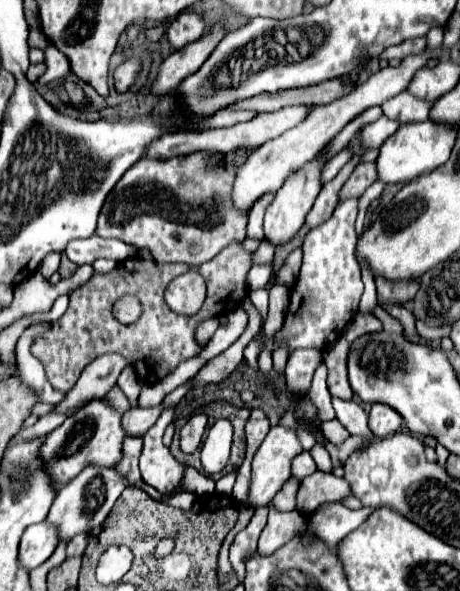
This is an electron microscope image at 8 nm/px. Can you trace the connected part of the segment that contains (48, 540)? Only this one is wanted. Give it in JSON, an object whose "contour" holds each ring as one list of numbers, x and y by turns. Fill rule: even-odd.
{"contour":[[36,523,30,525,22,539,20,539,20,551,18,551,18,565,26,571,32,571,40,567,56,549,58,535,52,525]]}

